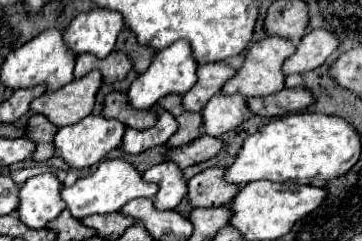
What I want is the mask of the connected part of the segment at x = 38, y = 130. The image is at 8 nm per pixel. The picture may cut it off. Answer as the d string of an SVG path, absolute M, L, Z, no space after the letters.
M32 115L28 125L24 127L24 137L34 141L36 149L32 153L32 161L40 163L40 161L48 161L54 155L54 147L52 147L52 135L58 131L58 127L52 127L52 123L48 123L48 119L44 119L44 115Z

